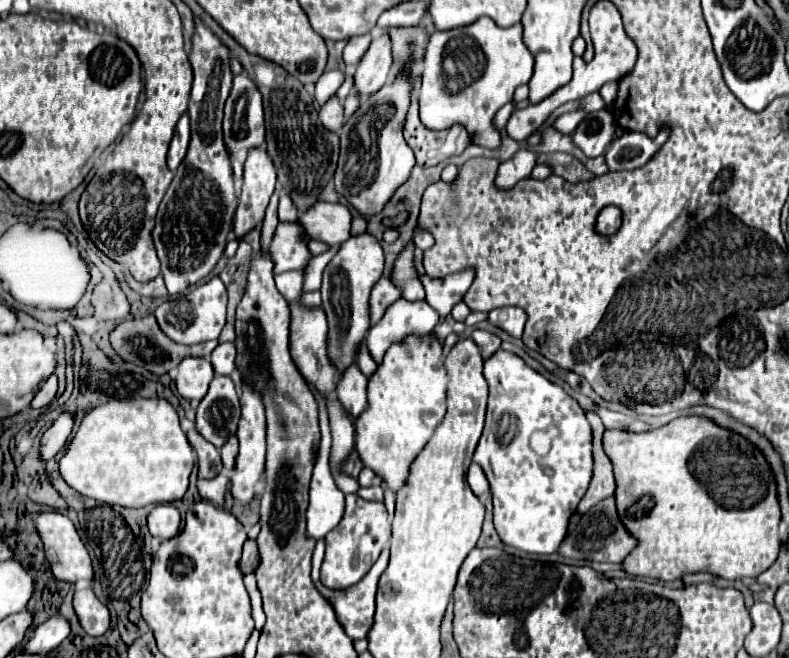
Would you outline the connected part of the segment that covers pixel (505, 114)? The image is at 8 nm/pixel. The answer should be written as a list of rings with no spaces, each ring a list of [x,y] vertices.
[[[511,102],[505,104],[495,115],[493,124],[499,130],[503,129],[513,113],[513,105]]]

